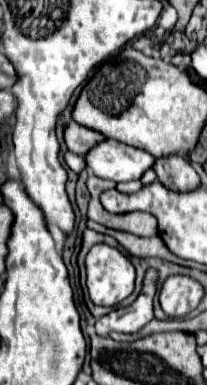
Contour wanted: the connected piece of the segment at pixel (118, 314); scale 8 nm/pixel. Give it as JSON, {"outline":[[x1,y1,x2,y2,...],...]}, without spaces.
{"outline":[[145,282,139,298,131,306,111,310,107,316,97,320,95,324,97,334,107,336,111,330,125,332,125,334,139,332,147,322,155,318,153,316,153,296,155,296,153,282]]}

